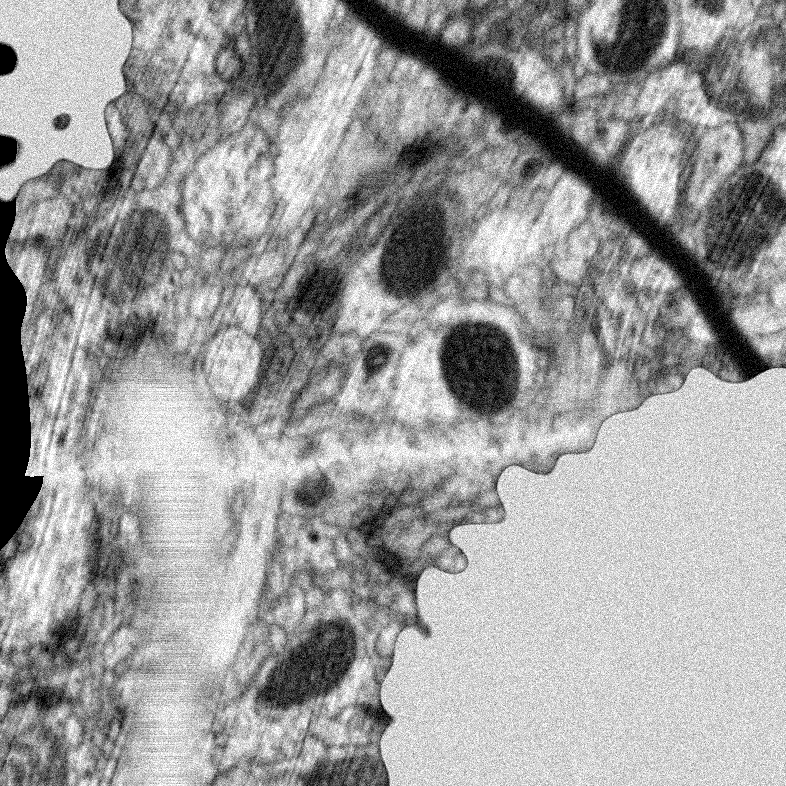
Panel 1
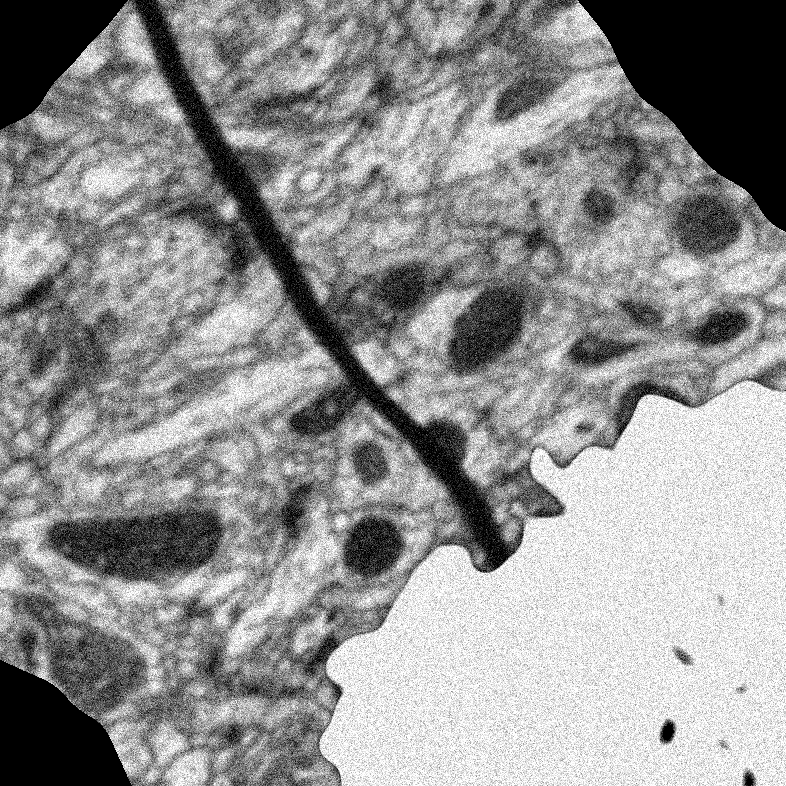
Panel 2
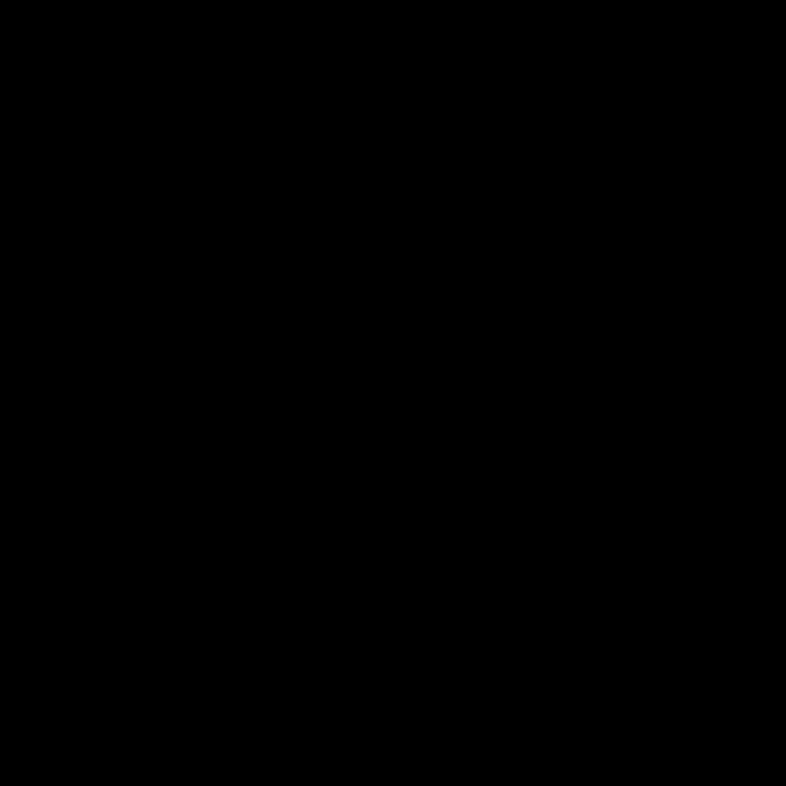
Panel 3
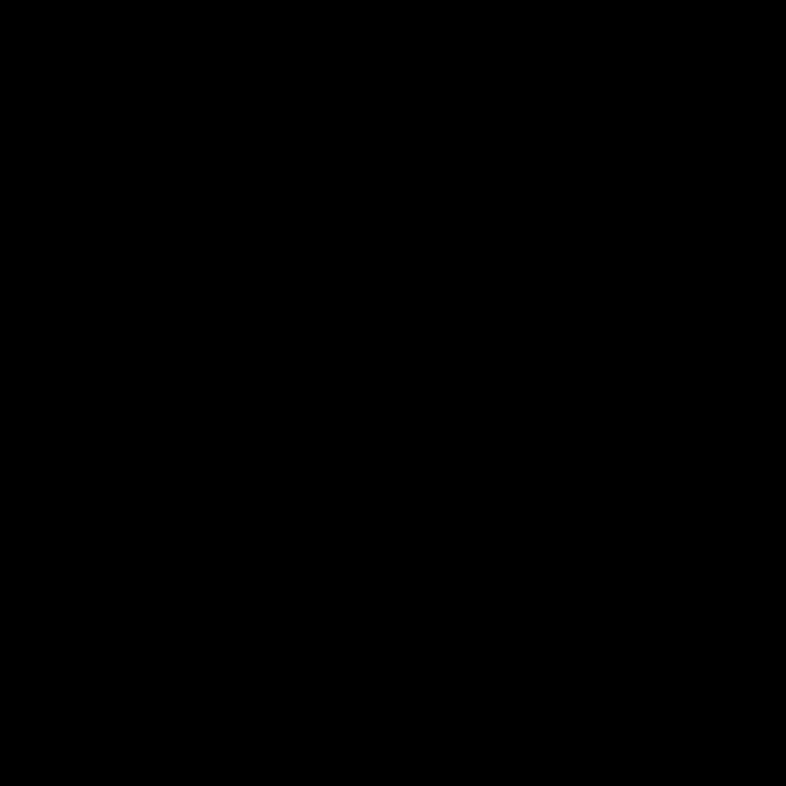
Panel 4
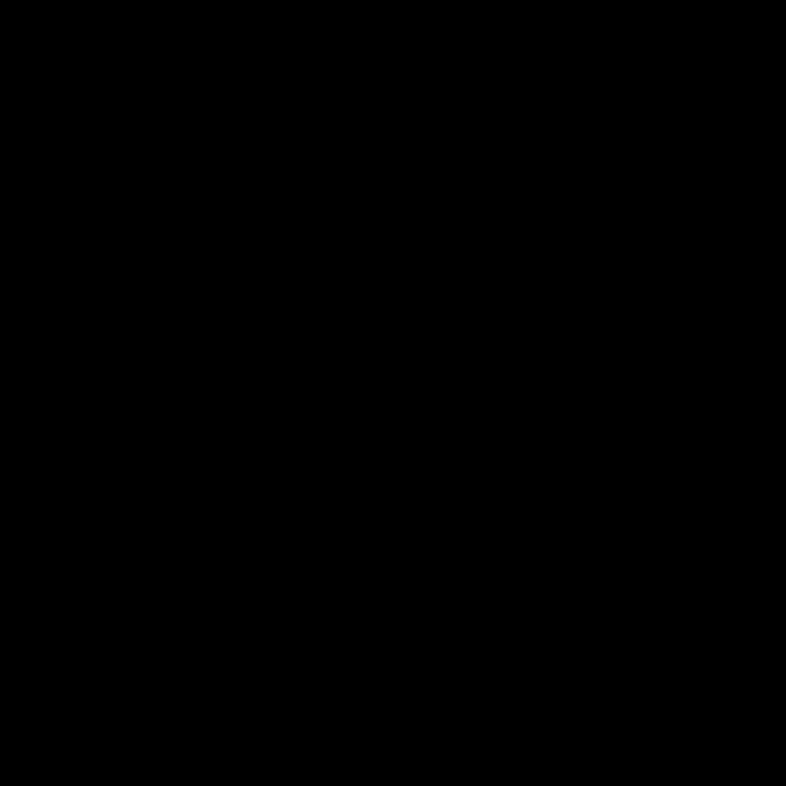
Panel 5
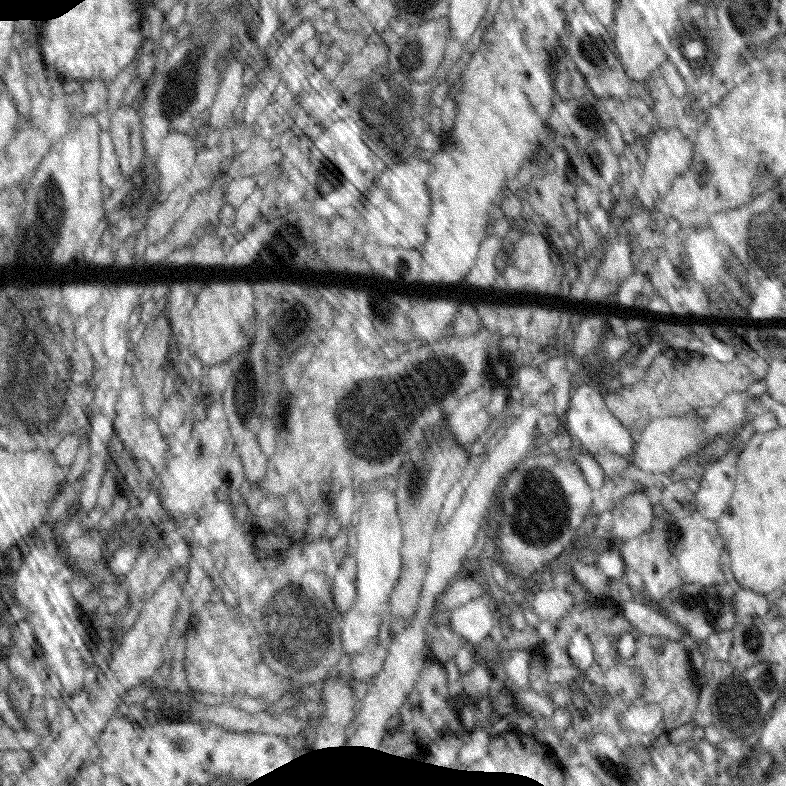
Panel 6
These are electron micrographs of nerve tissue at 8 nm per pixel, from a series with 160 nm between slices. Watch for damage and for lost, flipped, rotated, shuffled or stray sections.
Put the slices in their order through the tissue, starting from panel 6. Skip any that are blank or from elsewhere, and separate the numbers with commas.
6, 2, 1

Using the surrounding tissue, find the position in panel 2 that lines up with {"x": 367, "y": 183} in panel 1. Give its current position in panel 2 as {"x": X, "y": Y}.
{"x": 493, "y": 230}

